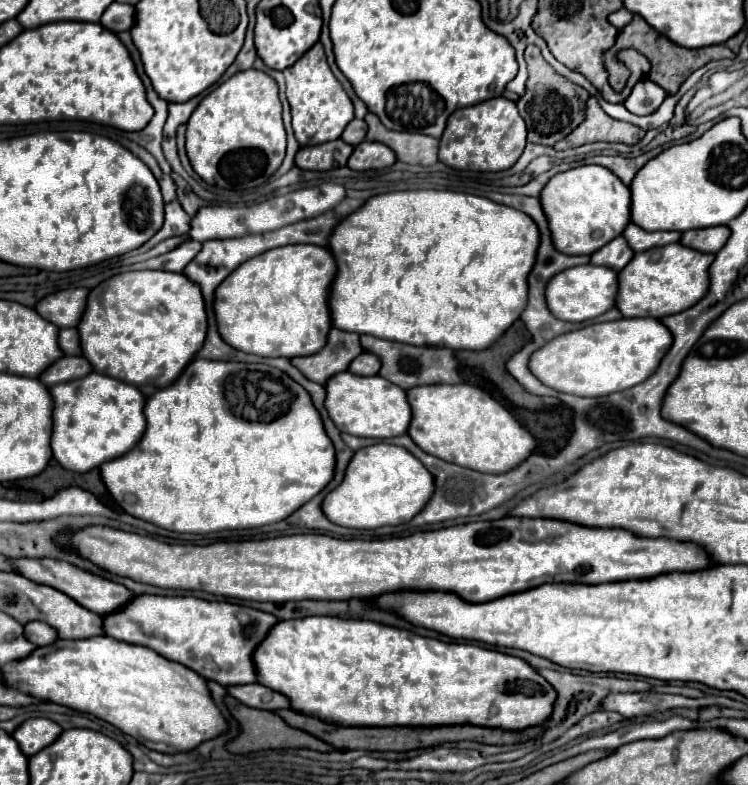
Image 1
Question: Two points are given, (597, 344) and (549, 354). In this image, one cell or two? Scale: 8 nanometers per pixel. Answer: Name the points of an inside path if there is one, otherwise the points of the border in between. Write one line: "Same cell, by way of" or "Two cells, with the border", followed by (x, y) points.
Same cell, by way of (575, 342)

